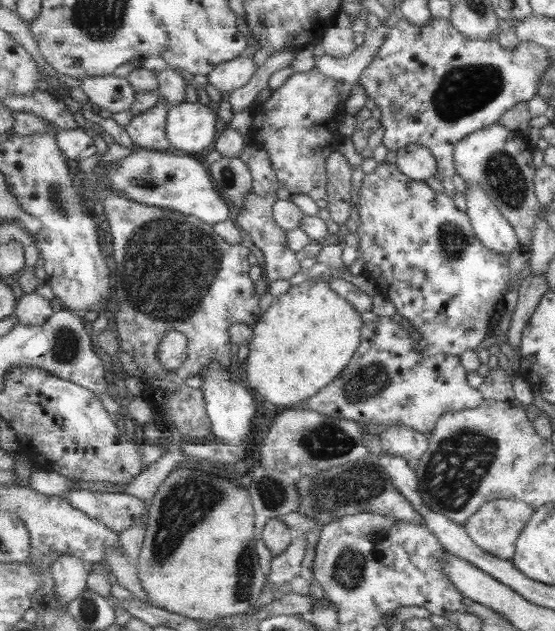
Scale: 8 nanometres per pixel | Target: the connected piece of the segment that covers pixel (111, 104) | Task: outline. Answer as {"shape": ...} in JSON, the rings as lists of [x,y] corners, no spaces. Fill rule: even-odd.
{"shape":[[[113,75],[89,76],[80,81],[79,88],[92,103],[111,114],[130,110],[138,93],[127,77],[119,78]]]}

